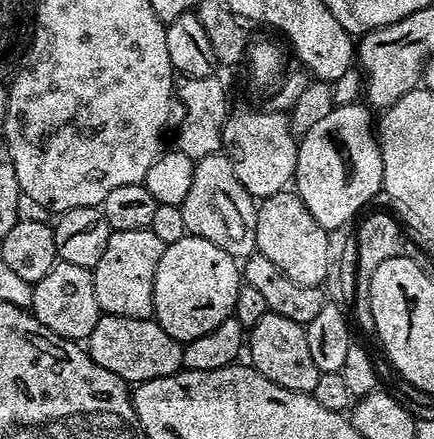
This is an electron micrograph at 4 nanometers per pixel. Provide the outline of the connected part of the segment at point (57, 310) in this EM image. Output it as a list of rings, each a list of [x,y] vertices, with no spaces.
[[[61,262],[52,266],[38,284],[33,285],[29,311],[52,334],[60,334],[65,340],[84,342],[96,330],[96,322],[100,315],[96,302],[96,286],[93,271],[84,266],[72,266]]]

